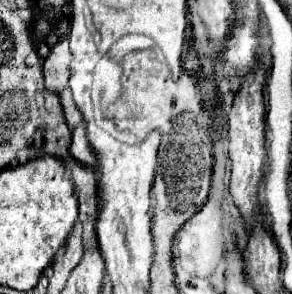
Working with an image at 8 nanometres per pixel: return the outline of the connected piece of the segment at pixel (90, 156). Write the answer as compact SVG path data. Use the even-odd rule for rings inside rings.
M80 124L80 126L76 126L76 128L72 130L70 154L72 154L80 164L84 164L84 166L88 166L88 168L98 168L98 156L96 156L96 152L92 152L92 146L88 144L84 124Z

